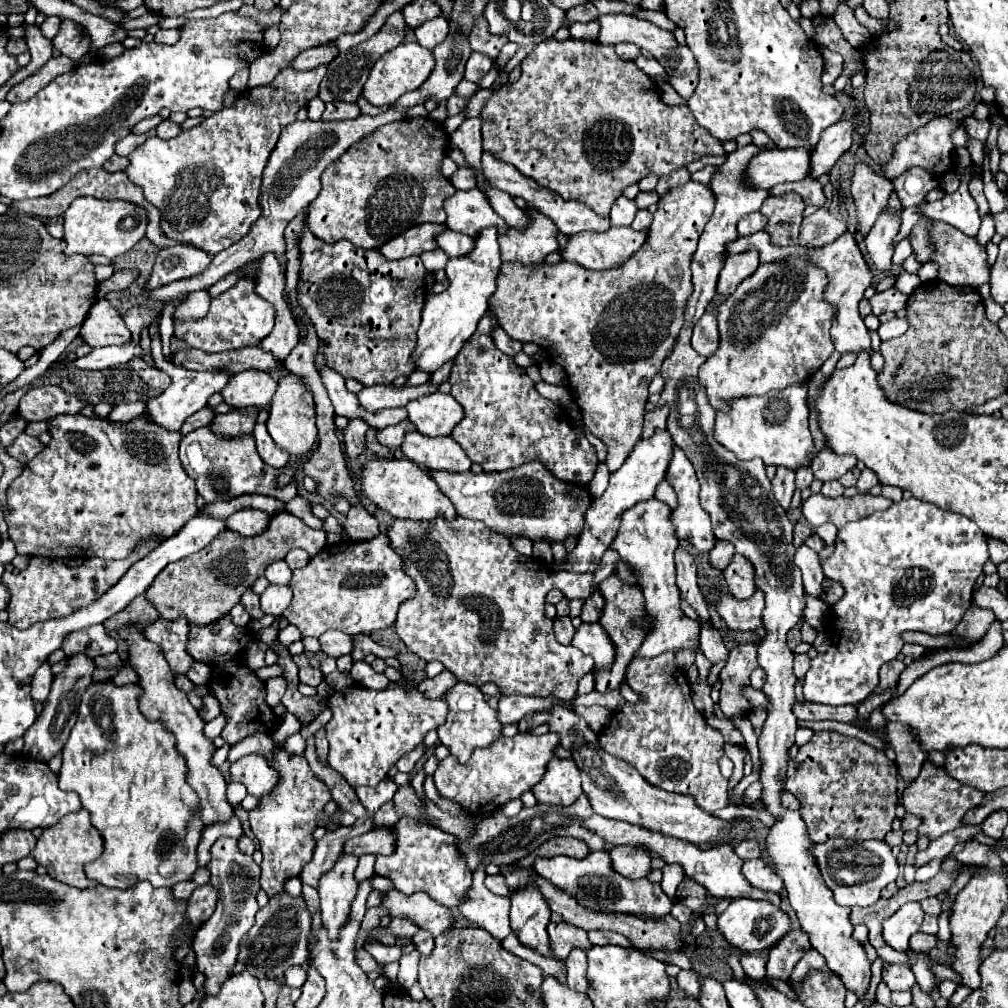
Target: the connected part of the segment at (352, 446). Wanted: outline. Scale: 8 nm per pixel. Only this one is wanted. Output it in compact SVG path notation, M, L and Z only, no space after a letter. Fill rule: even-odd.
M360 418L350 420L350 424L344 428L344 440L346 440L346 454L350 458L358 458L362 454L362 450L366 448L366 432L368 432L368 424Z

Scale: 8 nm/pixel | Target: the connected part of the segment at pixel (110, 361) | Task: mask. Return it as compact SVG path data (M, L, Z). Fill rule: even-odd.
M124 344L124 346L104 346L104 348L92 348L90 354L76 358L70 362L72 366L80 370L104 370L104 368L114 368L118 364L128 362L132 356L142 356L140 346Z

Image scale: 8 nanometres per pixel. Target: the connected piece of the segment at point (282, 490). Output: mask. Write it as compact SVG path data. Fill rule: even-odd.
M202 426L202 428L196 428L194 432L186 434L180 442L180 458L184 462L184 468L188 470L188 476L196 480L196 488L198 488L198 494L204 498L206 504L212 504L212 502L220 502L220 500L232 500L236 496L242 496L242 494L264 494L264 496L276 496L284 502L292 500L296 494L298 494L298 486L296 486L296 480L292 480L290 484L286 486L278 486L278 476L280 476L280 468L272 468L268 466L256 452L256 444L254 444L254 436L220 436L216 434L210 426ZM196 440L202 448L202 454L206 456L206 468L204 470L194 470L188 462L188 456L186 456L186 448L188 444Z

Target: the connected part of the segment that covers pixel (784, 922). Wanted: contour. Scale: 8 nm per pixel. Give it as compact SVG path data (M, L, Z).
M736 898L728 904L726 912L718 916L718 932L736 948L744 952L772 948L782 936L790 932L790 916L774 906L768 900L752 900L752 898Z

